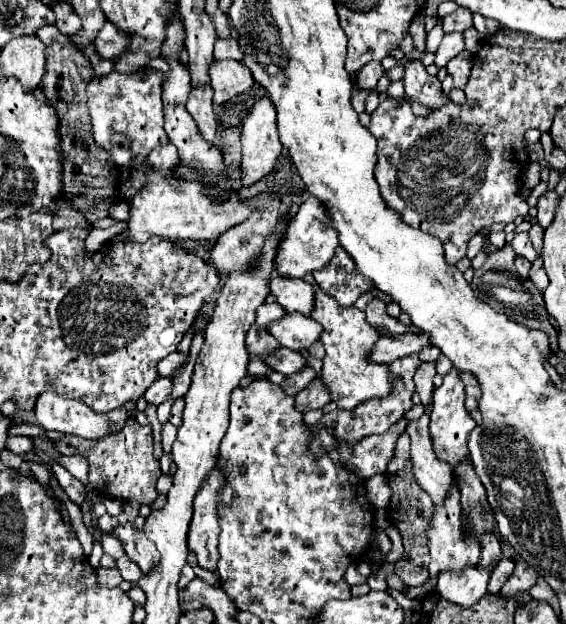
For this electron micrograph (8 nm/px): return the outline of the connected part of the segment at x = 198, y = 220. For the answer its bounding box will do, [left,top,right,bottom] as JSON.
[120,143,250,243]

